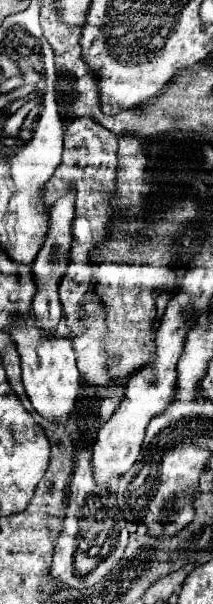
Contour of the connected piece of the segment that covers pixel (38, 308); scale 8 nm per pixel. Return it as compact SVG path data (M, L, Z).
M69 189L69 193L65 193L63 197L59 197L53 203L53 207L51 207L51 231L49 231L47 241L41 247L37 259L33 261L35 285L39 289L39 293L35 295L35 301L33 301L33 313L35 313L37 327L47 337L51 337L55 333L57 323L63 317L61 301L59 301L59 283L63 281L65 271L67 271L67 263L69 263L69 249L71 249L71 241L73 241L73 235L71 235L73 213L75 213L75 189Z

